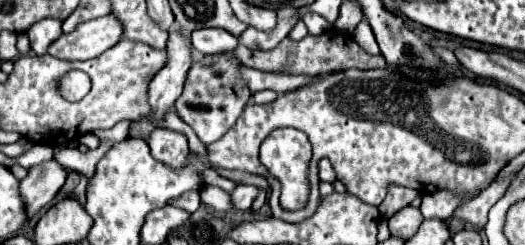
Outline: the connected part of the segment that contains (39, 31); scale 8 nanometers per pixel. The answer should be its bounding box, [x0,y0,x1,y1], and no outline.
[28,18,62,56]

